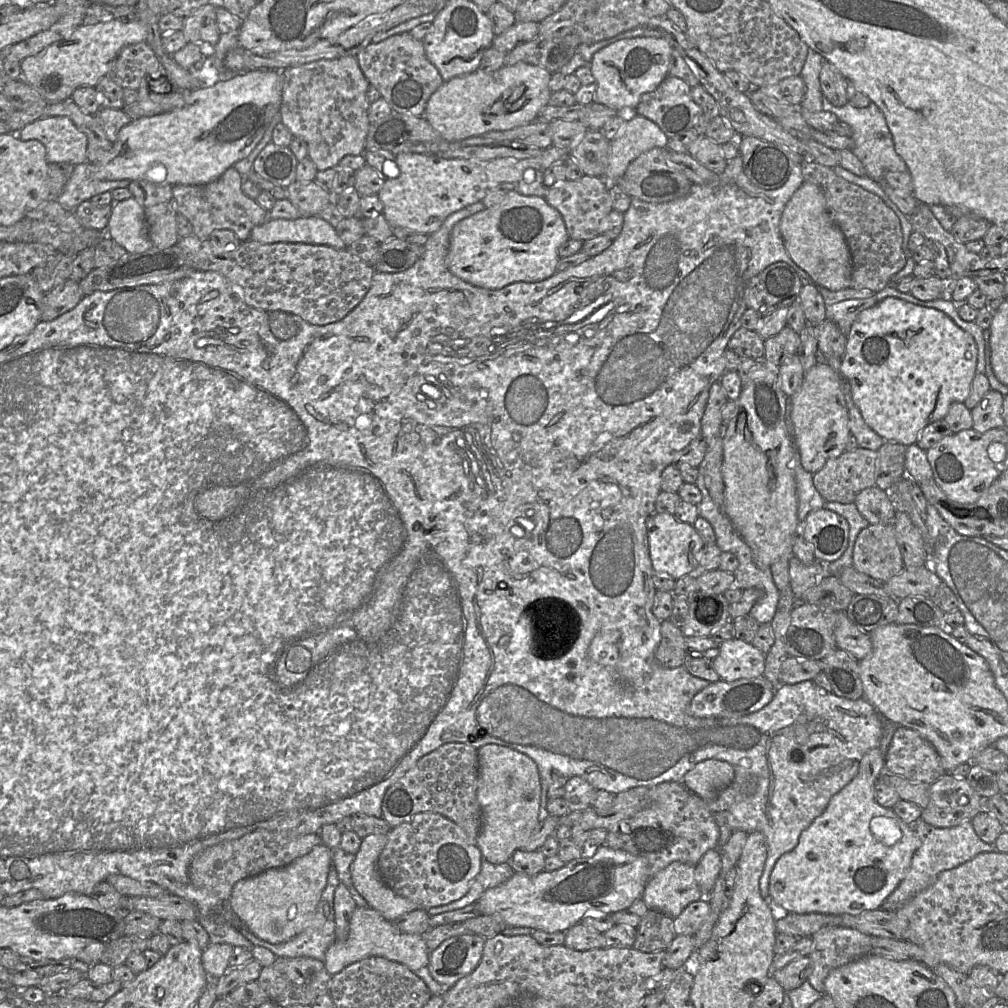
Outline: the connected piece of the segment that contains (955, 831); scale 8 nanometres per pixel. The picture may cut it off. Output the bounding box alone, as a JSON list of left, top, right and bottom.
[879,818,996,910]

